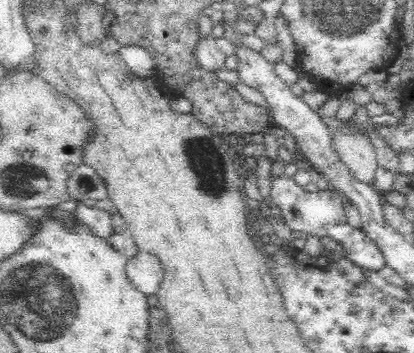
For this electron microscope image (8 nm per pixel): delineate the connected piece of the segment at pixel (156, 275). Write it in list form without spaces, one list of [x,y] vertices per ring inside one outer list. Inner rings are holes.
[[[141,250],[125,263],[125,272],[133,285],[146,296],[156,293],[164,277],[158,257]]]

